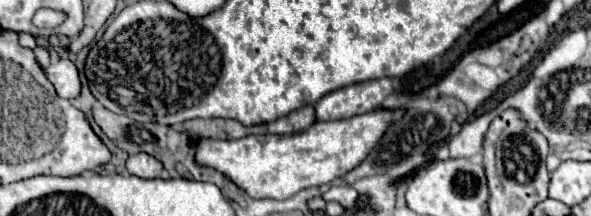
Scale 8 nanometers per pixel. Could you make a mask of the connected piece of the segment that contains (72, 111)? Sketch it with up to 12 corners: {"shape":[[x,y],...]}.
{"shape":[[57,94],[64,135],[40,159],[20,181],[70,177],[110,159],[86,115]]}

